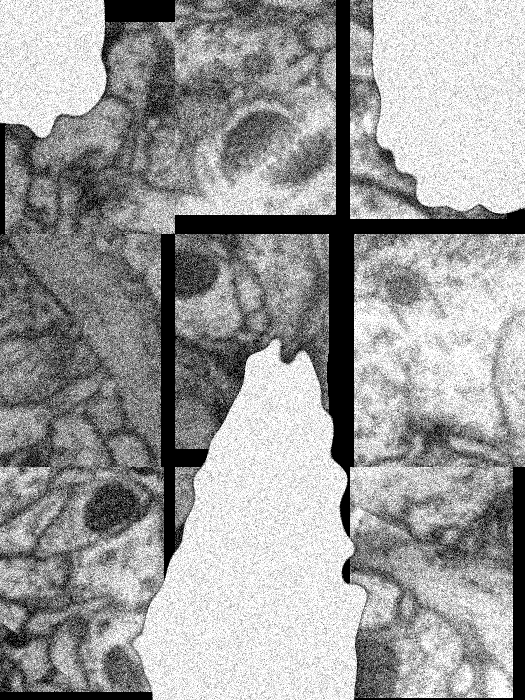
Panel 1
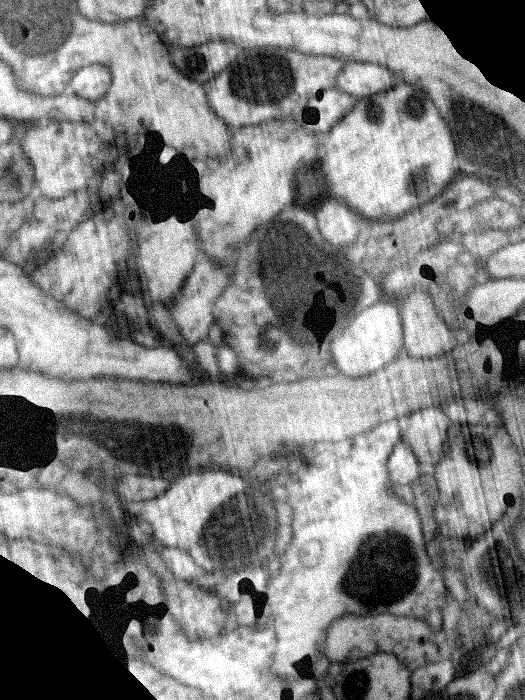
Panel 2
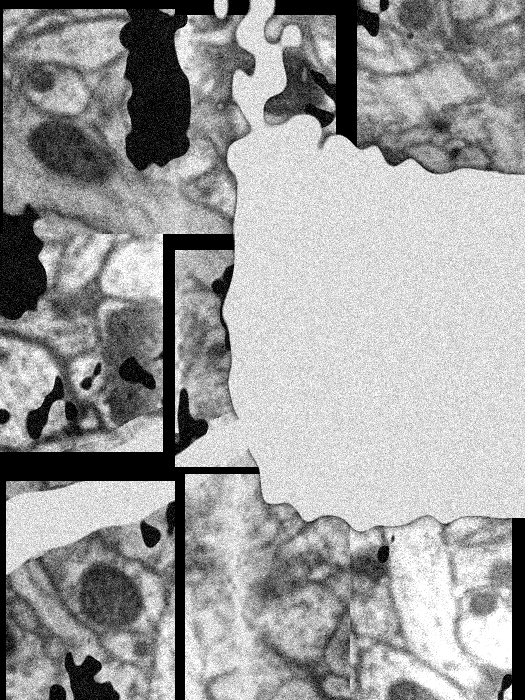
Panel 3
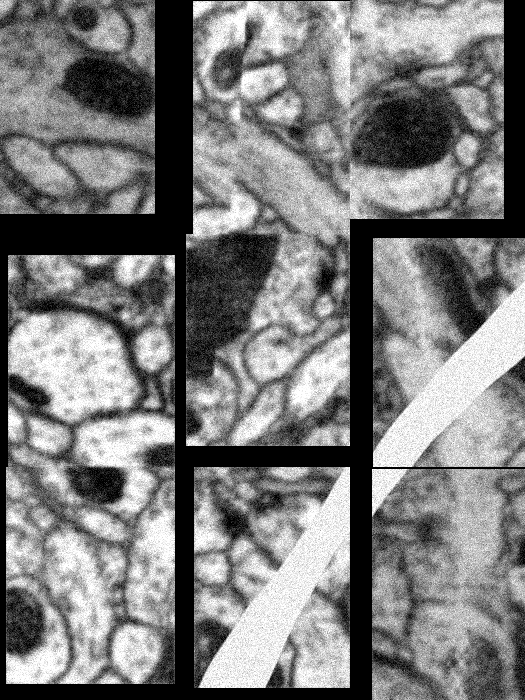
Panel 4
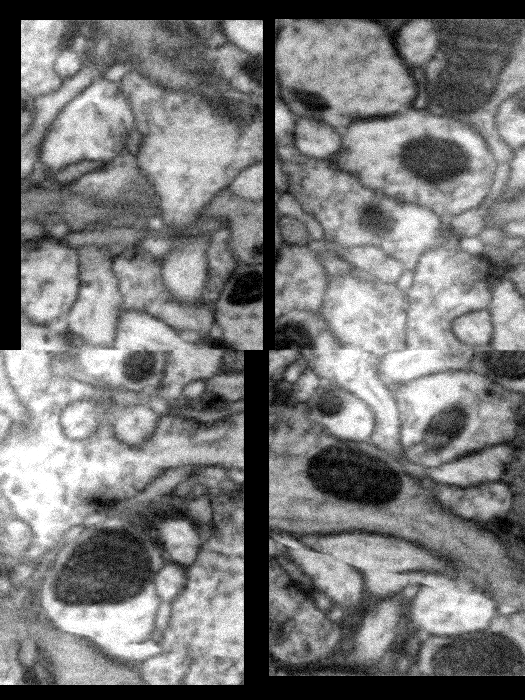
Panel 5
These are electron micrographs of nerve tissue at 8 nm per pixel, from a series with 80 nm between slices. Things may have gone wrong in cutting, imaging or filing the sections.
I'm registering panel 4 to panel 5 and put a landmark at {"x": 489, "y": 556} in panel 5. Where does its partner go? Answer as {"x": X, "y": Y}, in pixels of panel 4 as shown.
{"x": 280, "y": 165}

